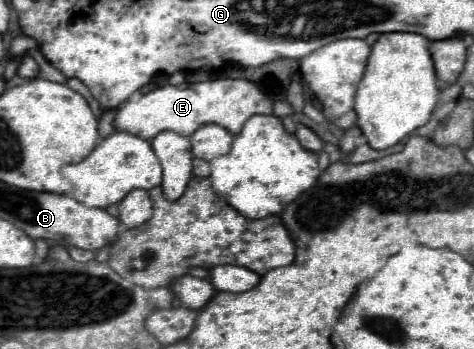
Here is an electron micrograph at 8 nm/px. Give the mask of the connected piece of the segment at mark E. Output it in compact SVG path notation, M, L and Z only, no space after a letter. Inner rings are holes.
M212 79L204 83L182 83L182 85L162 85L138 99L124 101L114 115L114 129L128 131L146 141L154 139L162 131L174 131L184 137L192 135L198 127L206 123L216 123L226 127L232 135L240 133L248 117L258 113L272 113L272 101L256 87L256 83L246 79Z

